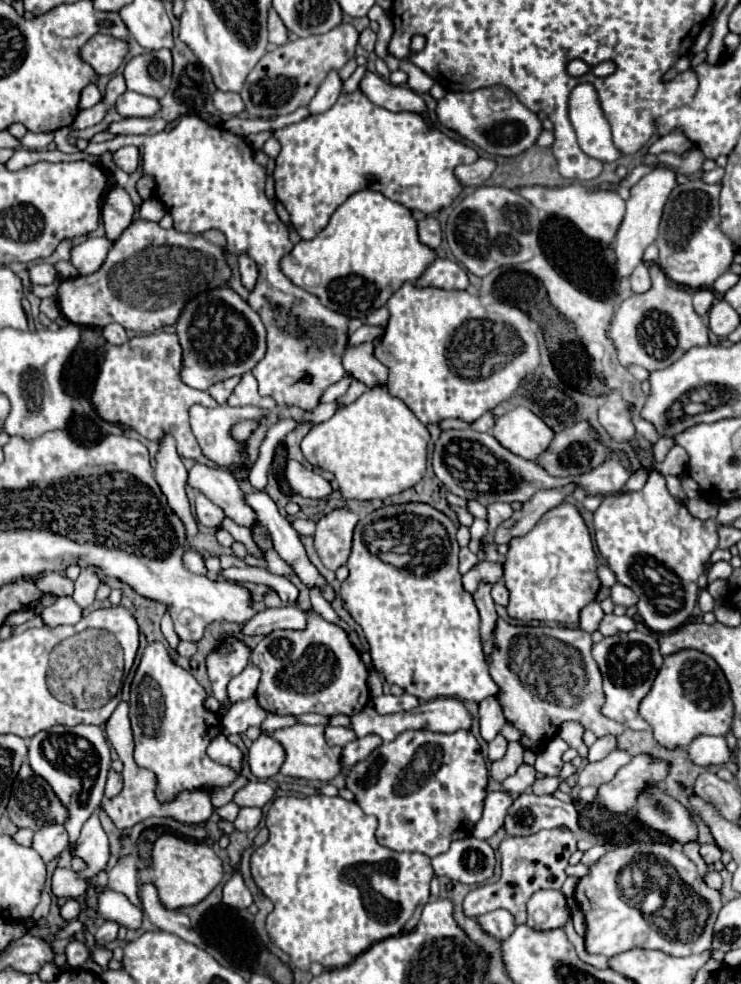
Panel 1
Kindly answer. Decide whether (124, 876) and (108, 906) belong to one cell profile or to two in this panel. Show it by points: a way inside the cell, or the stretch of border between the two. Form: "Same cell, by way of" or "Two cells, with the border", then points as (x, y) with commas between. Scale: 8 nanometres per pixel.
Two cells, with the border (108, 887), (111, 890), (116, 890), (117, 892), (124, 894), (129, 899), (129, 902), (133, 904), (133, 906), (141, 908)

